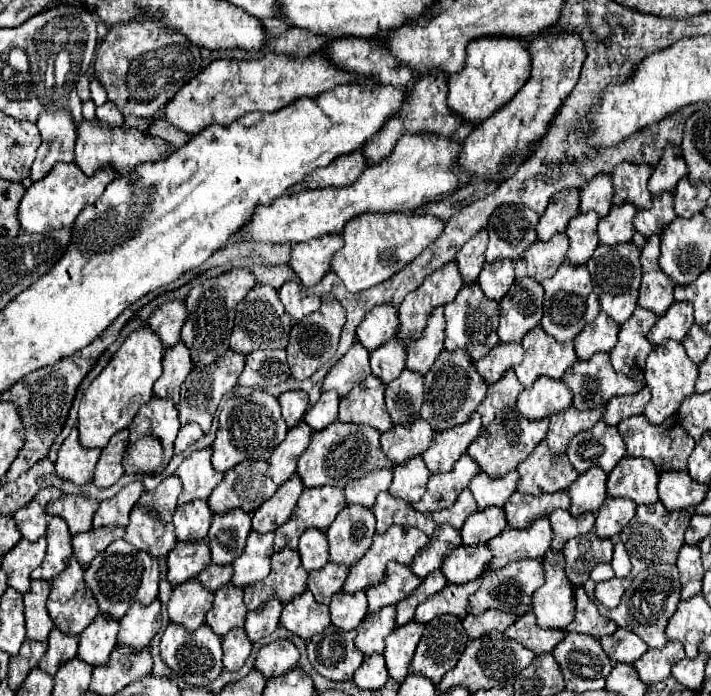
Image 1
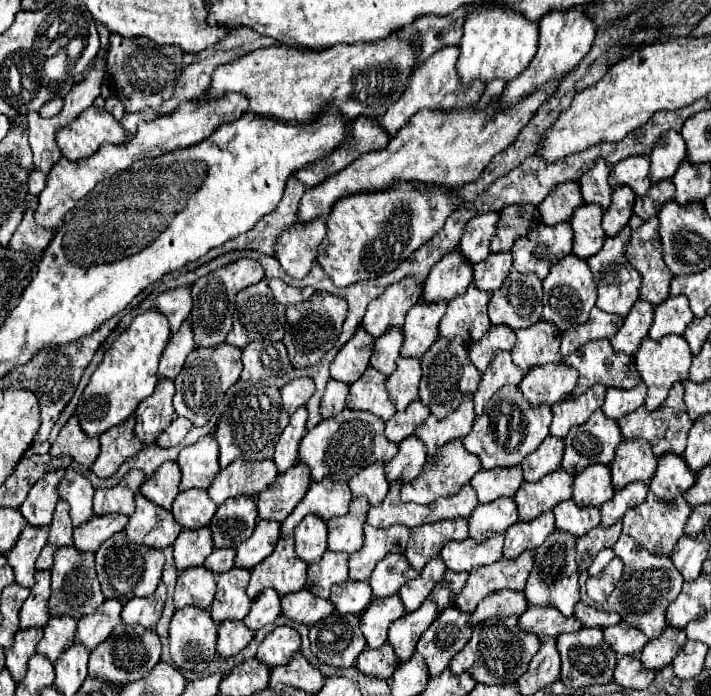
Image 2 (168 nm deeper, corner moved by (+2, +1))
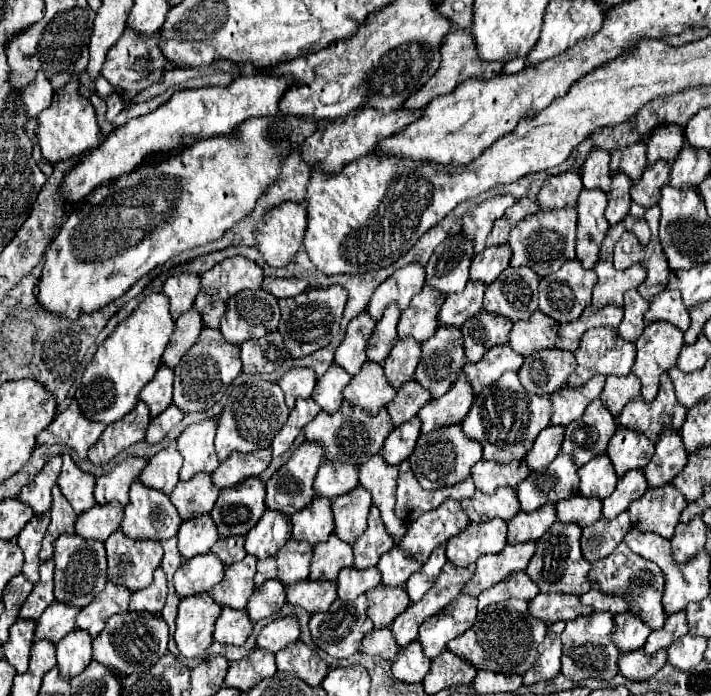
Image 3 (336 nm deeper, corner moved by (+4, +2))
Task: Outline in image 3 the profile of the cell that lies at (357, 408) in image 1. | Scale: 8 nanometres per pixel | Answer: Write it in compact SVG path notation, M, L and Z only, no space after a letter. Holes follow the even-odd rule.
M365 362L361 372L351 378L343 396L349 404L367 410L369 414L377 414L395 398L393 386L385 380L383 366Z

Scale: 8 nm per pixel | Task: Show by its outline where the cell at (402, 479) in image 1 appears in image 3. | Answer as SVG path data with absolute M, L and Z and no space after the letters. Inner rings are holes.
M411 418L409 422L397 426L389 434L381 450L381 456L385 458L385 462L389 462L391 466L399 466L401 462L409 460L409 456L413 454L415 442L419 438L419 428L421 428L421 422L417 418Z

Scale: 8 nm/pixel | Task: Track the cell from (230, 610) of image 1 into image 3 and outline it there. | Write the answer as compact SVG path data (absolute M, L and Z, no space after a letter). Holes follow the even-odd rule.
M245 556L241 562L235 562L225 568L223 580L217 586L213 586L213 590L211 590L213 600L221 608L229 606L229 608L243 610L247 606L247 602L255 590L255 584L253 584L255 562L257 562L257 558Z

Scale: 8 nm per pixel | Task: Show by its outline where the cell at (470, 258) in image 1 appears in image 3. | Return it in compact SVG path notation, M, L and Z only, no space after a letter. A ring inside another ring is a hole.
M495 196L463 216L463 234L471 238L475 254L481 254L481 250L485 250L485 240L491 232L493 222L501 218L505 210L513 206L513 202L515 200L511 196Z

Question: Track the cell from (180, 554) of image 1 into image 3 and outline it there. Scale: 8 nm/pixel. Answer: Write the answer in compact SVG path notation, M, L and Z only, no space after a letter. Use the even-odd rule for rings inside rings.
M203 514L201 518L191 518L185 520L179 528L177 540L179 540L179 550L185 560L205 554L211 550L211 546L217 542L219 534L215 530L215 524L209 514Z

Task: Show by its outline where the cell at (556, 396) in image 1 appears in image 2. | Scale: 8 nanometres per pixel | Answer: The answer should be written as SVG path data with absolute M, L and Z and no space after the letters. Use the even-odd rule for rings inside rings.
M547 363L531 367L519 389L533 405L555 405L559 399L571 395L577 383L577 371L565 363Z

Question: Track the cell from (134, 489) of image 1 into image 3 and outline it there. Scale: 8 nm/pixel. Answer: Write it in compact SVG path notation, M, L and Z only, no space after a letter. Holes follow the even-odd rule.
M131 456L123 462L119 462L111 472L99 476L97 484L95 484L97 504L105 506L111 500L117 500L123 506L127 506L129 504L129 486L139 478L139 474L145 466L147 466L147 460Z

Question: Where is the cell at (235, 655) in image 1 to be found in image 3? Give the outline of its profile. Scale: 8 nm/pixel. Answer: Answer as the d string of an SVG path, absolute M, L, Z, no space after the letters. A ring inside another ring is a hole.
M225 608L215 624L213 638L221 644L243 646L253 632L253 622L247 616L247 610L229 610Z

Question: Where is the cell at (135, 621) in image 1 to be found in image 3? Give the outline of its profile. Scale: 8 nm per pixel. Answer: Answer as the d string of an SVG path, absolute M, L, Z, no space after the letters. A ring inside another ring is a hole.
M157 568L151 586L131 594L129 610L131 612L147 612L147 614L157 614L159 616L163 606L165 606L165 600L167 600L167 580L165 580L165 572L161 568Z

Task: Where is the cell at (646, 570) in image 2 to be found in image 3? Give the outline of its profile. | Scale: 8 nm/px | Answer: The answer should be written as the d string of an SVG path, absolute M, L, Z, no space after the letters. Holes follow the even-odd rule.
M621 542L609 556L605 556L597 562L591 562L589 582L591 582L593 590L625 598L625 602L629 602L629 612L633 616L641 618L647 626L651 626L651 630L657 630L665 624L667 614L663 612L663 606L661 606L661 596L663 596L663 588L665 588L663 570L657 564L633 554L633 550L629 550L629 546L625 546L625 542Z

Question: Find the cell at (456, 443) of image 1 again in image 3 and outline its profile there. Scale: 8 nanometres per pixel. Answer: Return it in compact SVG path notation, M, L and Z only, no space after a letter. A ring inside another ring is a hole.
M461 372L457 376L457 382L451 386L451 390L445 396L429 400L427 406L419 410L417 418L421 420L421 434L429 434L443 426L461 424L469 414L471 404L473 404L473 390L465 374Z

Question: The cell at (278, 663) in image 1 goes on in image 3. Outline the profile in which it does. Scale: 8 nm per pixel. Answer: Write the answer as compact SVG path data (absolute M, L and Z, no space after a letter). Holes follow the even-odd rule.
M295 616L277 618L261 630L261 634L257 636L257 646L275 654L275 652L287 648L289 644L297 642L299 634L301 634L299 632L299 620Z

